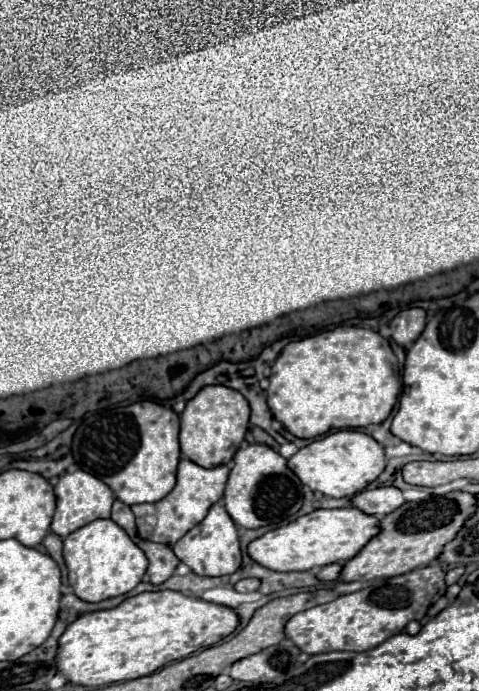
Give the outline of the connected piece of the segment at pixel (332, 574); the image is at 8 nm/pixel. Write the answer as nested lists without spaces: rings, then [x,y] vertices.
[[[332,563],[332,565],[326,565],[320,569],[320,573],[316,577],[320,577],[320,581],[338,581],[340,579],[340,573],[342,573],[342,563]]]

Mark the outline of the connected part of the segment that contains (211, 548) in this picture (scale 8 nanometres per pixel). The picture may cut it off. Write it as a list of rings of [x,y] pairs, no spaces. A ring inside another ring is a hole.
[[[222,503],[212,505],[204,521],[198,523],[194,529],[190,529],[172,549],[174,549],[174,555],[190,567],[192,573],[202,577],[224,577],[224,575],[236,573],[242,567],[238,529]]]

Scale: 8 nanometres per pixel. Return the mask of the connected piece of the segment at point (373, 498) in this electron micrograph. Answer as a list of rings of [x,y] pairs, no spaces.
[[[376,487],[376,489],[366,489],[356,493],[352,497],[352,505],[364,513],[386,517],[388,513],[404,505],[404,495],[398,487]]]

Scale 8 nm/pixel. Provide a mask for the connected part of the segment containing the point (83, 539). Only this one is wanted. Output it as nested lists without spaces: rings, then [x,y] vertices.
[[[112,519],[92,521],[64,539],[64,561],[68,567],[68,581],[74,595],[88,603],[100,603],[132,591],[148,569],[148,559],[142,549],[120,529]]]

